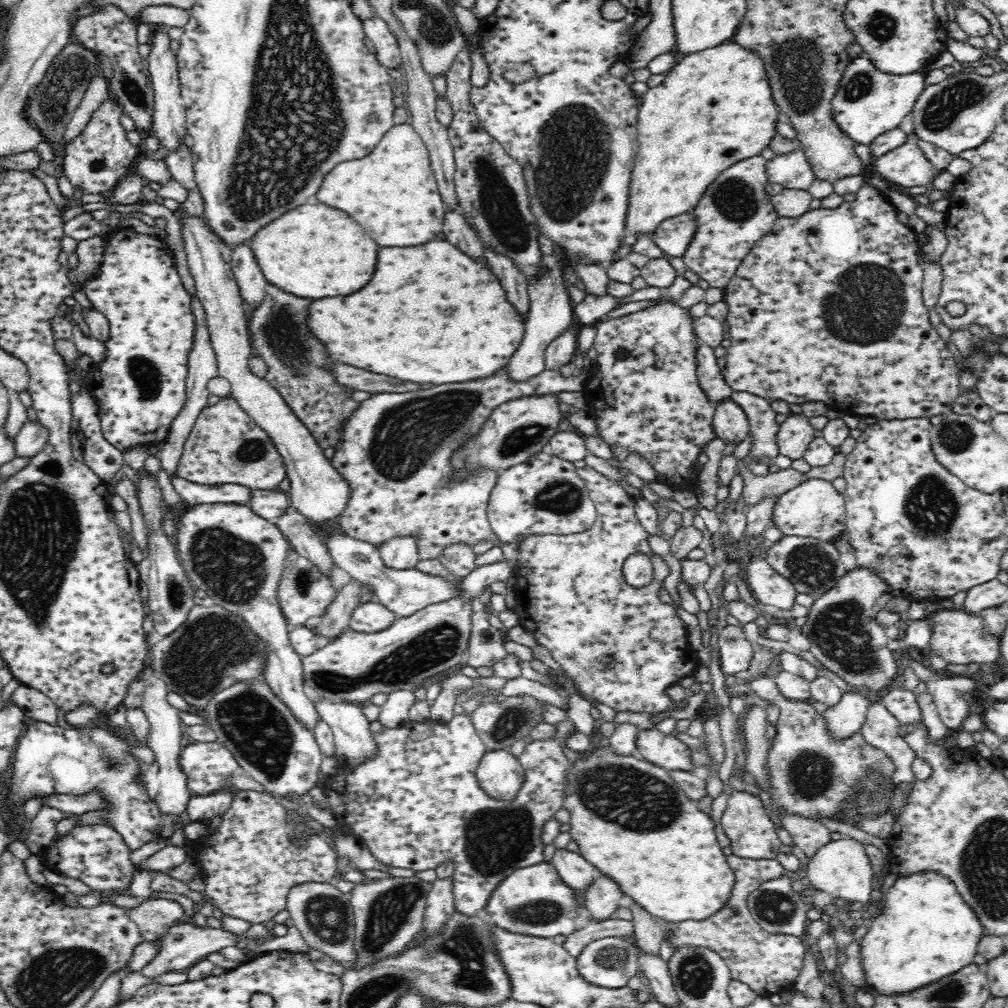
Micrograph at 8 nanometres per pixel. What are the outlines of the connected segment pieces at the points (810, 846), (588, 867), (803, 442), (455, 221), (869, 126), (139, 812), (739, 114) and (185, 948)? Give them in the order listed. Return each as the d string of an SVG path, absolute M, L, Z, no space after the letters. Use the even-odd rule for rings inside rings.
M796 816L780 818L782 826L788 830L796 846L811 857L821 846L830 841L830 830L820 821Z
M566 847L555 850L551 863L564 882L576 891L586 890L601 875L600 870L588 862L580 851L572 852Z
M793 414L779 425L776 432L778 453L792 461L802 459L808 445L815 438L814 434L808 417L804 414Z
M446 210L444 214L444 234L446 240L460 246L460 250L468 250L468 254L476 254L482 260L482 241L472 231L459 210Z
M946 50L940 52L938 58L933 59L930 64L925 64L918 71L894 74L878 69L869 58L853 58L852 63L846 66L839 82L839 89L832 100L836 122L856 144L868 146L879 134L898 127L902 119L912 112L916 99L927 87L927 73L946 65L952 66L954 61L954 56Z
M28 720L25 733L21 735L16 744L15 761L10 780L8 798L12 805L20 806L32 798L32 794L67 794L84 797L95 794L101 798L103 809L92 809L74 816L74 829L80 826L109 826L115 830L130 849L130 852L142 848L148 842L154 842L160 838L160 827L163 821L162 812L156 801L148 794L144 780L146 771L143 762L134 756L134 740L132 734L120 729L112 729L104 725L87 725L75 728L62 728L62 726L49 724L38 720Z
M731 40L719 46L684 55L666 78L641 97L636 124L638 154L630 173L626 233L651 236L666 219L693 211L716 177L739 160L760 155L776 133L776 105L770 96L762 62Z
M181 923L180 925L172 926L170 933L164 938L164 942L160 942L160 950L158 954L144 966L140 973L147 982L158 980L160 976L168 974L168 972L183 972L190 969L200 960L204 960L206 954L212 952L220 952L228 946L235 946L238 942L246 942L251 945L251 941L244 934L236 935L232 932L227 932L223 928L202 927L196 924Z

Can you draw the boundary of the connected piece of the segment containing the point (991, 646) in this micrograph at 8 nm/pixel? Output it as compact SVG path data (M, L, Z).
M940 609L931 614L929 619L932 622L929 644L944 657L946 664L976 662L988 666L1000 657L1000 638L985 638L981 634L981 615L970 616L961 609Z

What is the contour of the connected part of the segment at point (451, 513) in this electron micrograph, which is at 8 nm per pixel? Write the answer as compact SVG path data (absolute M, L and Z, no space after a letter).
M544 369L524 382L512 382L502 370L492 378L480 382L452 384L452 386L434 386L428 390L418 390L416 394L396 392L376 393L364 401L361 408L348 420L342 441L335 445L332 465L351 482L352 496L348 508L340 518L344 535L374 546L396 538L397 535L416 535L419 538L420 559L436 558L440 551L452 542L466 542L472 546L480 541L496 543L492 527L486 514L490 491L496 484L499 474L484 471L475 477L456 482L456 485L444 485L449 474L448 460L453 450L459 447L470 435L477 432L492 410L500 404L528 396L548 396L562 392L583 391L587 377L585 371L579 371L574 378L564 378L559 371Z

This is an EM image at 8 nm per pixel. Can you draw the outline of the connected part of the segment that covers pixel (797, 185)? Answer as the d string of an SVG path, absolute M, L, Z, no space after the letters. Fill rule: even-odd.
M802 151L776 153L772 160L767 160L767 180L792 190L807 190L811 187L815 174Z

